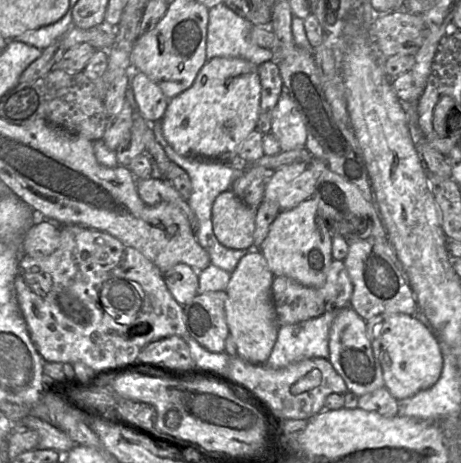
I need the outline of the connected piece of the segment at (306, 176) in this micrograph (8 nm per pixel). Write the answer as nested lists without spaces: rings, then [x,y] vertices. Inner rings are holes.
[[[324,160],[297,162],[269,172],[263,199],[275,202],[280,211],[290,210],[312,197],[317,180],[326,168]]]

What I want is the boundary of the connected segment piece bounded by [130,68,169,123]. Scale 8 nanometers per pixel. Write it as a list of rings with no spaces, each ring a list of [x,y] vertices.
[[[133,68],[130,88],[140,115],[150,123],[161,120],[169,102],[161,88],[145,74]]]

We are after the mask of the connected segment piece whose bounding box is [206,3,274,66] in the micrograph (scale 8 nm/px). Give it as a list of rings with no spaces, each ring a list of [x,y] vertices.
[[[224,3],[208,9],[206,59],[242,58],[255,65],[274,60],[271,49],[255,44],[250,37],[252,23]]]

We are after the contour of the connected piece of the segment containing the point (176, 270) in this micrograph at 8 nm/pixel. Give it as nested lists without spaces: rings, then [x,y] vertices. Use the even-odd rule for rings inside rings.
[[[178,263],[163,274],[167,288],[174,299],[182,306],[189,303],[198,290],[198,271],[194,268]]]

